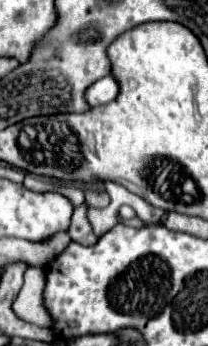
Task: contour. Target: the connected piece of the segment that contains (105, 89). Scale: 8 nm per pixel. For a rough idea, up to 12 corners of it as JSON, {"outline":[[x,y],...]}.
{"outline":[[109,75],[94,83],[86,97],[92,105],[112,103],[120,93]]}

